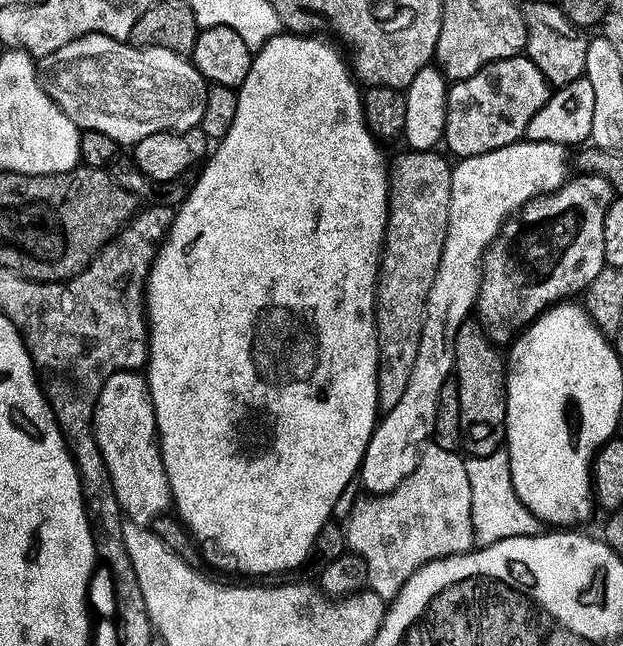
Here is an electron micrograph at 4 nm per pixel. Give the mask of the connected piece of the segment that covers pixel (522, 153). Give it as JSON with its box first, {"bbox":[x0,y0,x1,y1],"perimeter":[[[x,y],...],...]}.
{"bbox":[359,139,570,497],"perimeter":[[[525,139],[518,144],[511,144],[502,150],[494,150],[490,154],[482,154],[478,158],[460,160],[452,170],[452,205],[450,206],[450,222],[448,237],[442,254],[442,262],[438,270],[438,278],[434,282],[434,290],[430,292],[428,305],[424,311],[424,329],[422,330],[422,346],[418,346],[418,358],[415,359],[414,372],[410,375],[409,385],[402,402],[390,410],[376,425],[376,433],[372,435],[370,446],[364,455],[364,464],[360,467],[359,479],[364,480],[365,493],[373,497],[384,496],[393,492],[420,465],[420,454],[433,439],[435,419],[438,418],[438,404],[442,386],[453,379],[456,370],[456,339],[458,330],[473,315],[480,298],[480,274],[484,270],[484,256],[488,248],[500,236],[505,224],[528,203],[538,196],[548,196],[564,187],[570,179],[568,173],[568,151],[562,144],[538,142]]]}

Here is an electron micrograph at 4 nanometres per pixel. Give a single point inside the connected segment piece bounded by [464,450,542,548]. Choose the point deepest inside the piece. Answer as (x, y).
(499, 514)

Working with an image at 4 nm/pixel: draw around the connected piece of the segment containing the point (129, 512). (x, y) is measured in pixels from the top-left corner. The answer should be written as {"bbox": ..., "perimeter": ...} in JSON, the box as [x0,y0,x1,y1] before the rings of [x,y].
{"bbox":[92,372,172,528],"perimeter":[[[119,372],[108,379],[98,398],[92,431],[98,438],[102,458],[106,458],[110,478],[114,478],[114,494],[118,494],[125,521],[151,528],[160,516],[169,515],[172,491],[162,462],[160,437],[156,435],[154,402],[148,393],[148,381],[140,372]]]}

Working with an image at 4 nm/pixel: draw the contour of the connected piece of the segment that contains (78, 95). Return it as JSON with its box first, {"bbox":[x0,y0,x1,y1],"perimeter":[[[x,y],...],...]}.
{"bbox":[38,36,208,146],"perimeter":[[[87,36],[39,61],[38,75],[48,97],[68,115],[73,125],[76,123],[84,132],[106,134],[106,138],[115,140],[120,146],[138,145],[142,138],[150,138],[150,134],[189,132],[200,127],[206,114],[208,81],[191,59],[170,50],[137,46],[109,36]]]}

